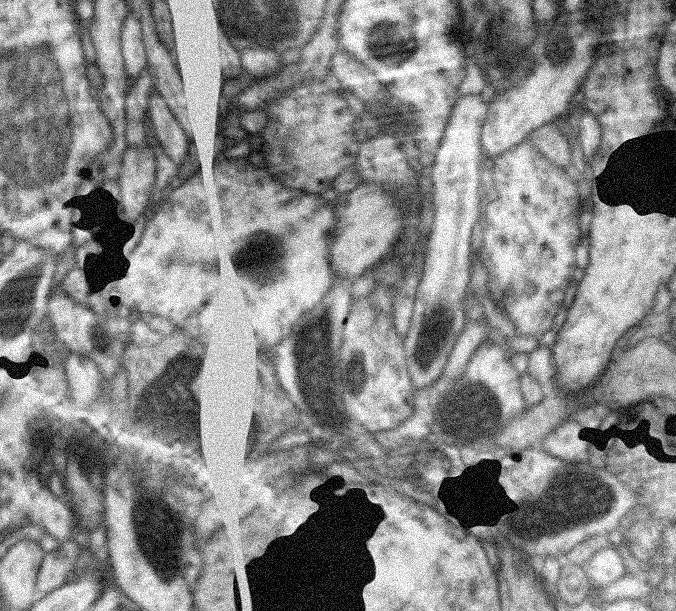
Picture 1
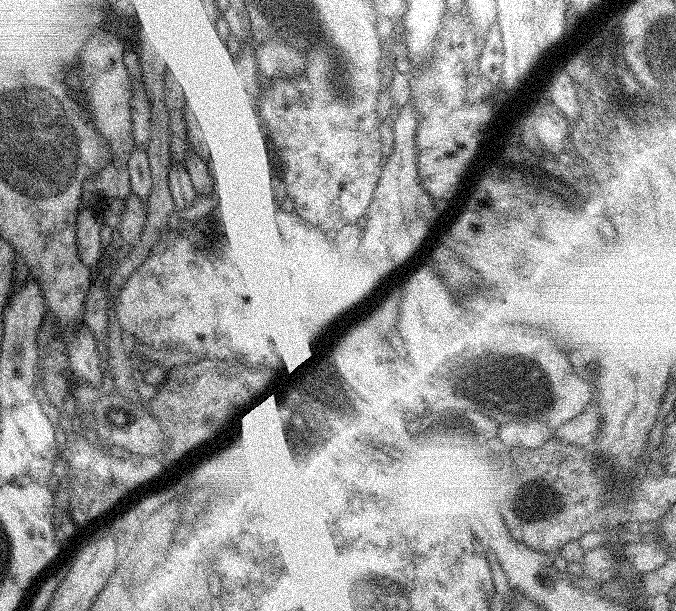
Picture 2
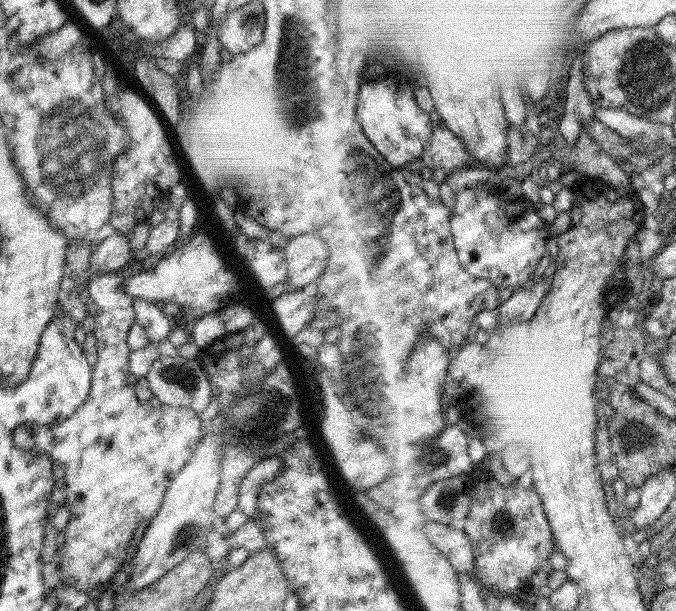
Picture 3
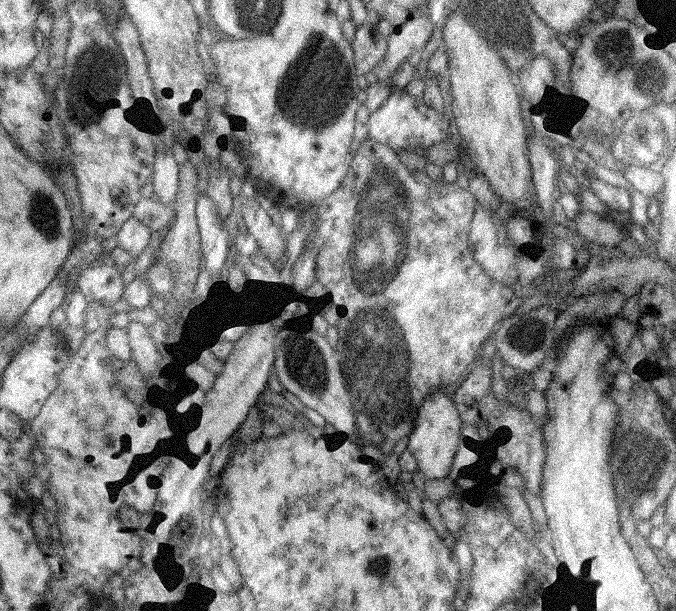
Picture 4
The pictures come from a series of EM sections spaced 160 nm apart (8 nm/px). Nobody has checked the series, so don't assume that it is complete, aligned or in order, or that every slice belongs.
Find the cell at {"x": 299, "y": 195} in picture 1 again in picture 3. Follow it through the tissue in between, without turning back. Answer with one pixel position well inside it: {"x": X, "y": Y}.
{"x": 207, "y": 276}

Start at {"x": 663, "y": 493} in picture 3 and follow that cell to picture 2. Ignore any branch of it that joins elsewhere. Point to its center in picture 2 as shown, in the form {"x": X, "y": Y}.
{"x": 555, "y": 496}

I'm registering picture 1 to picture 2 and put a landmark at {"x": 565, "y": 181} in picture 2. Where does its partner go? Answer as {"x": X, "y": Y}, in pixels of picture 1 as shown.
{"x": 573, "y": 187}

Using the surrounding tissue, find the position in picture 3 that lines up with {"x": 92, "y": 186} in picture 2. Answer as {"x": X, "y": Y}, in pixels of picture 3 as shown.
{"x": 132, "y": 186}

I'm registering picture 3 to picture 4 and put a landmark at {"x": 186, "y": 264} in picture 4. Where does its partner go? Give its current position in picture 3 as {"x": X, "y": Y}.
{"x": 213, "y": 267}

